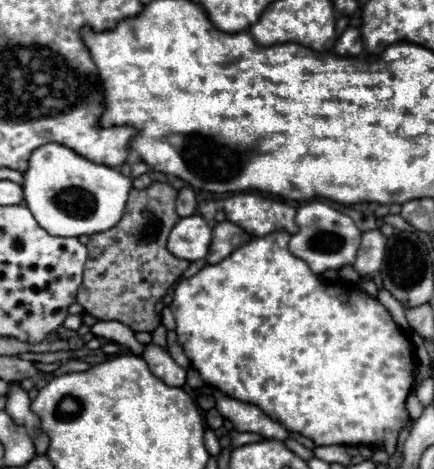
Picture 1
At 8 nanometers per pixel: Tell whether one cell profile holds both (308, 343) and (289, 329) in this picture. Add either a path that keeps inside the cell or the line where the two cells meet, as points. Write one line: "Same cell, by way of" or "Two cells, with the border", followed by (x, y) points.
Same cell, by way of (303, 343)

